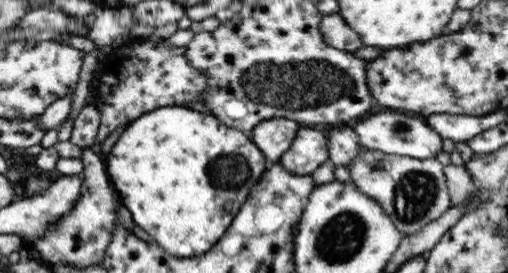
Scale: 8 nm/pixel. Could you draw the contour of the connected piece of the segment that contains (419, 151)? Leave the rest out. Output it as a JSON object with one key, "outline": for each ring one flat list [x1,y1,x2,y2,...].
{"outline":[[380,108,378,111,360,118,352,127,356,131,360,145,370,150,382,151,389,155,413,157,413,159,435,158,443,151,442,136,437,134,427,120,416,112]]}

